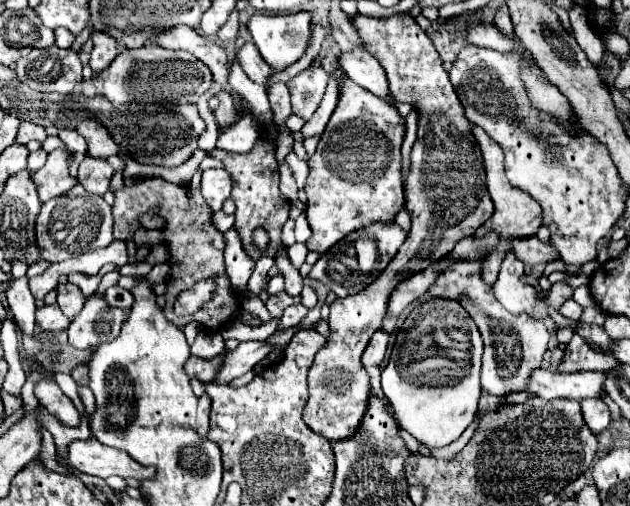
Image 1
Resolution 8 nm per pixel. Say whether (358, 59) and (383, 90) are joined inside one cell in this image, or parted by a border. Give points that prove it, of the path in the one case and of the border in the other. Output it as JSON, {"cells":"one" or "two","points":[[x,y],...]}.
{"cells":"one","points":[[364,77]]}

